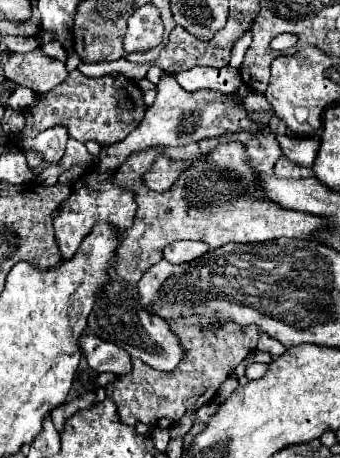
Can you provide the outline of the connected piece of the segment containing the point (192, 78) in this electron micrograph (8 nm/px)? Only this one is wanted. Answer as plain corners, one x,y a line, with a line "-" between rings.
224,66
224,68
192,68
186,72
178,72
176,82
188,90
200,90
200,88
212,88
224,94
234,94
242,80
238,78
238,70
232,66

